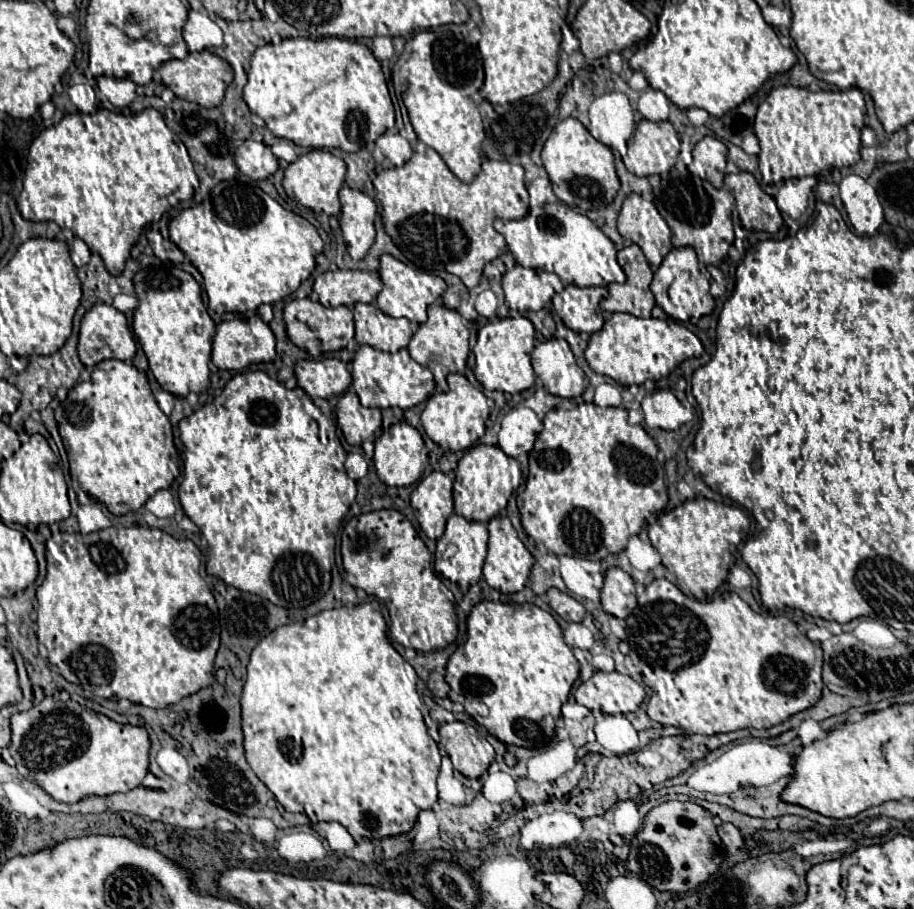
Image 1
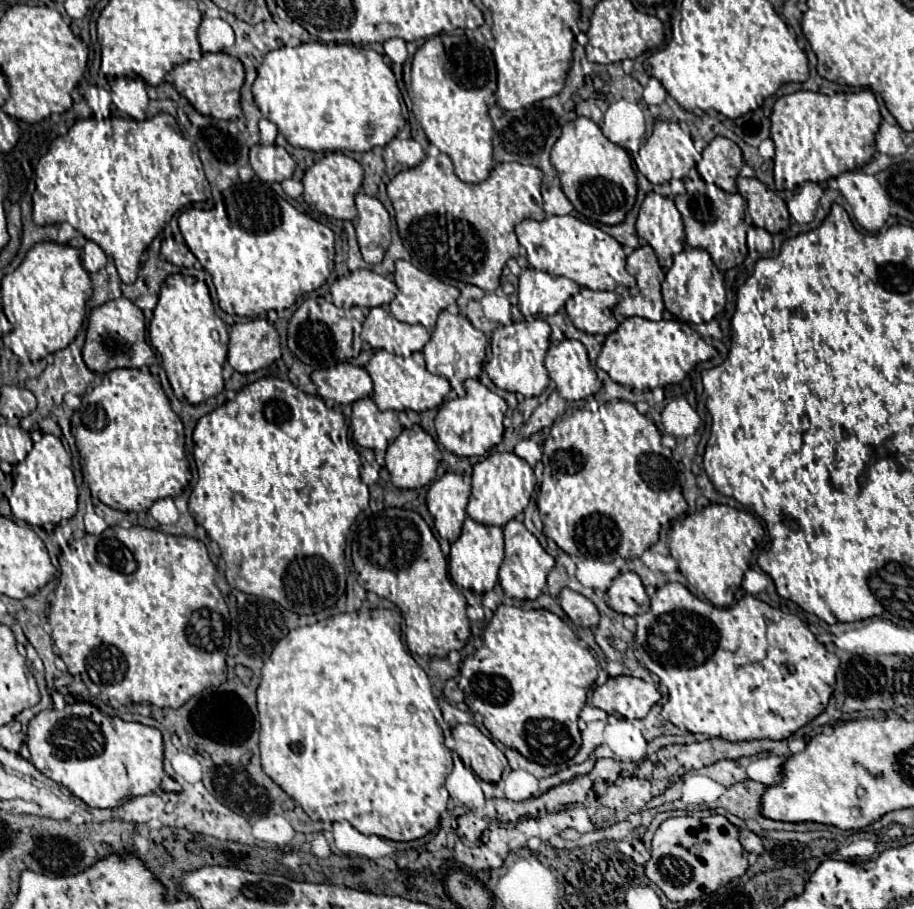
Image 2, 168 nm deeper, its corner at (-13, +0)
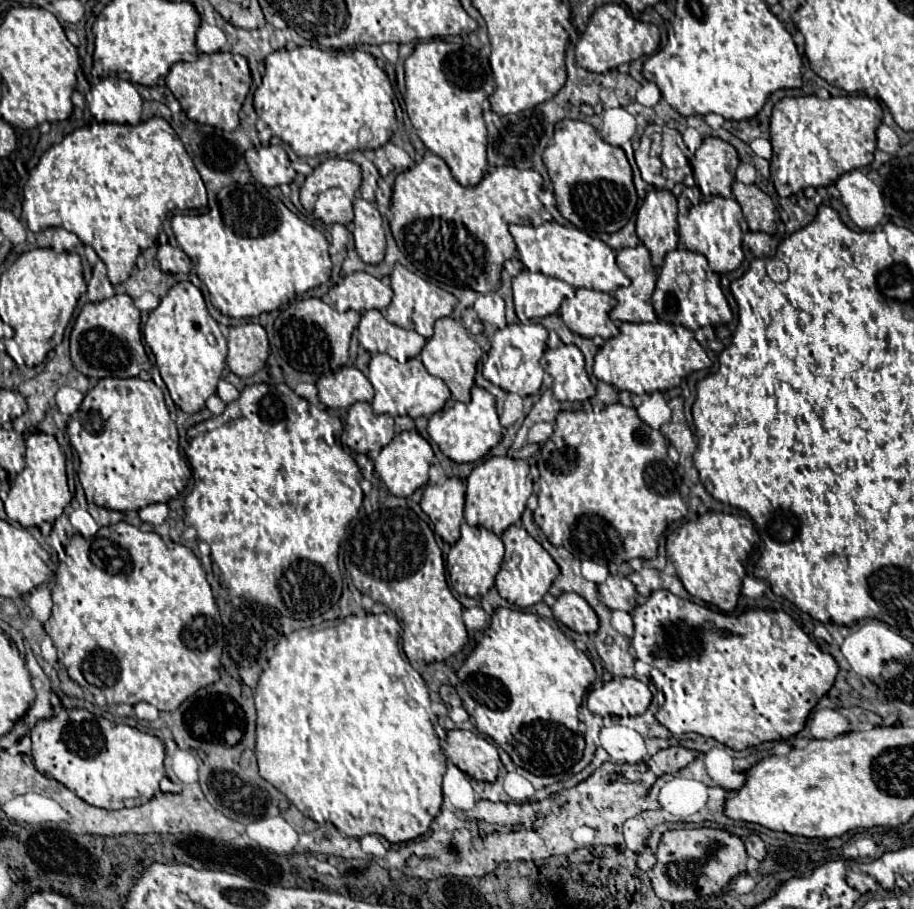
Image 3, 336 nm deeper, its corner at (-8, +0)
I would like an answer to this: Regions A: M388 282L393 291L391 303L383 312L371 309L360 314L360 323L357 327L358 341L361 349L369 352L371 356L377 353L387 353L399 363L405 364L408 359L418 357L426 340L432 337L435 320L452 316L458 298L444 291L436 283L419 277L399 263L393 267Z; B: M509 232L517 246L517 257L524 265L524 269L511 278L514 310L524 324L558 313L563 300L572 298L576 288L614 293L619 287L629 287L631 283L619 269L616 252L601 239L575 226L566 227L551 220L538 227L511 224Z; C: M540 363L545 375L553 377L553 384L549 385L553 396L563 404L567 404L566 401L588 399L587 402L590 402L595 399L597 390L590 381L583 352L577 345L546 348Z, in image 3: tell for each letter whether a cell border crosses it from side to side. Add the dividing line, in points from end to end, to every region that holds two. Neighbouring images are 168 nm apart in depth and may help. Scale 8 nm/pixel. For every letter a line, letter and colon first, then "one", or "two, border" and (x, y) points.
A: two, border (383, 312), (383, 315), (390, 322), (404, 328), (416, 330), (425, 340)
B: two, border (524, 268), (533, 272), (542, 272), (548, 276), (554, 276), (575, 288)
C: one

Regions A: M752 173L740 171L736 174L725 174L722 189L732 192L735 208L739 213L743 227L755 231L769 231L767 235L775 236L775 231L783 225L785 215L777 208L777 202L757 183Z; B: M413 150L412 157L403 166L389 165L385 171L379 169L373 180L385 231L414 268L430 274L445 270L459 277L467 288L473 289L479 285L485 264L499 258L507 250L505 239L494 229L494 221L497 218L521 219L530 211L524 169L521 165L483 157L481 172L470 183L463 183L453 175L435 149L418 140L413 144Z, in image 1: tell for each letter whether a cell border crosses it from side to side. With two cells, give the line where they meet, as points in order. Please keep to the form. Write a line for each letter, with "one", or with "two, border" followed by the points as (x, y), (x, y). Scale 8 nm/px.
A: one
B: one

